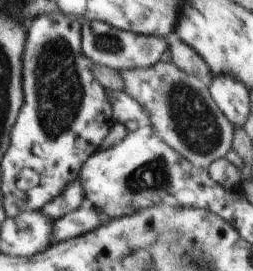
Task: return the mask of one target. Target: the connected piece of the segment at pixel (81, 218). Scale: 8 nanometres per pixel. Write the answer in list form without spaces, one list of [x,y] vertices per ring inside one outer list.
[[[96,208],[79,209],[64,215],[62,218],[52,223],[51,244],[56,244],[65,240],[90,232],[96,226],[104,223],[105,219],[98,213]]]

